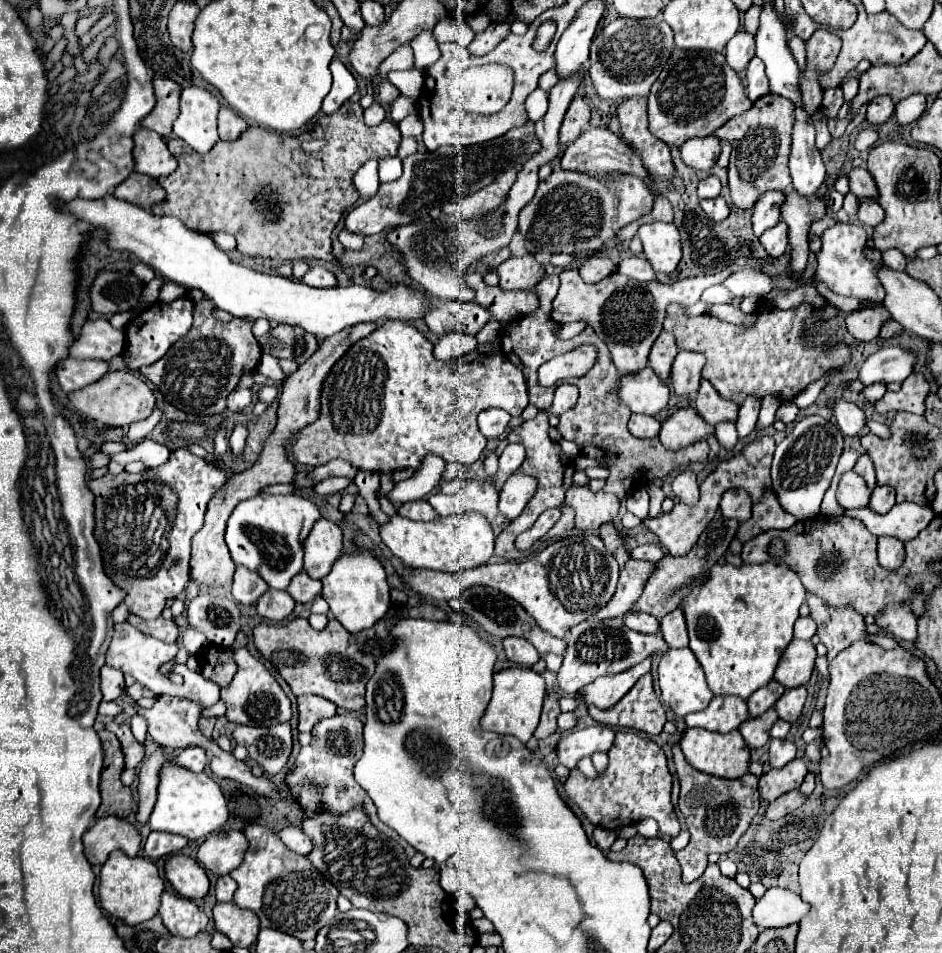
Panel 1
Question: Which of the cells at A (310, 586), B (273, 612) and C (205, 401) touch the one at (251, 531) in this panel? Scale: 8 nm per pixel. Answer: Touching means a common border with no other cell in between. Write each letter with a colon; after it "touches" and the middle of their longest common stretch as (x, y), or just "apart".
A: touches (291, 579)
B: touches (277, 589)
C: apart

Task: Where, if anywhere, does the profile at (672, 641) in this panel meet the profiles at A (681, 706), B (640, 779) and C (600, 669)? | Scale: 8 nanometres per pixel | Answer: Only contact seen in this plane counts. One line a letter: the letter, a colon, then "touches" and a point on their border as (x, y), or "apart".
A: touches (678, 647)
B: apart
C: touches (664, 640)

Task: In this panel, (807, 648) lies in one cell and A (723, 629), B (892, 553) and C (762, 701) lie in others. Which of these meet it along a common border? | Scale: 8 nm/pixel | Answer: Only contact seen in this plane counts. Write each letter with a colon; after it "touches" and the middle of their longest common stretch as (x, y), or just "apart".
A: touches (780, 656)
B: apart
C: touches (780, 683)

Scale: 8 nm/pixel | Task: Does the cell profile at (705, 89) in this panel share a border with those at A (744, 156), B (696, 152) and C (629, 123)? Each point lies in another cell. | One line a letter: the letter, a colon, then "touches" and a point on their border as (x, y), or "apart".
A: touches (734, 116)
B: touches (696, 137)
C: touches (650, 130)

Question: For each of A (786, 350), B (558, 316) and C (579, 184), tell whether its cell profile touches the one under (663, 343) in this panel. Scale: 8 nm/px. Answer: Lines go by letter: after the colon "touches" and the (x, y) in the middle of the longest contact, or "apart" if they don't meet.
A: touches (673, 336)
B: touches (651, 347)
C: apart

